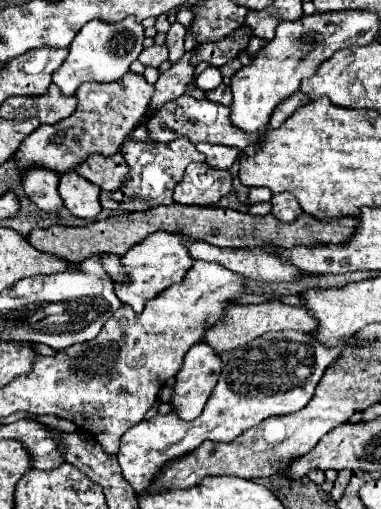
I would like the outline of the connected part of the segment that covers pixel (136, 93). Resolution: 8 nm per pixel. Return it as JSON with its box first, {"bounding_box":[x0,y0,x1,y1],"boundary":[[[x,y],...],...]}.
{"bounding_box":[16,72,154,172],"boundary":[[[128,72],[124,78],[112,84],[88,82],[76,90],[78,108],[72,116],[60,120],[58,124],[42,124],[36,132],[32,132],[16,152],[16,166],[24,172],[30,166],[44,166],[54,172],[74,170],[86,156],[98,154],[116,154],[120,144],[128,138],[128,134],[144,120],[148,112],[148,102],[154,94],[154,86],[146,82],[144,76]]]}

